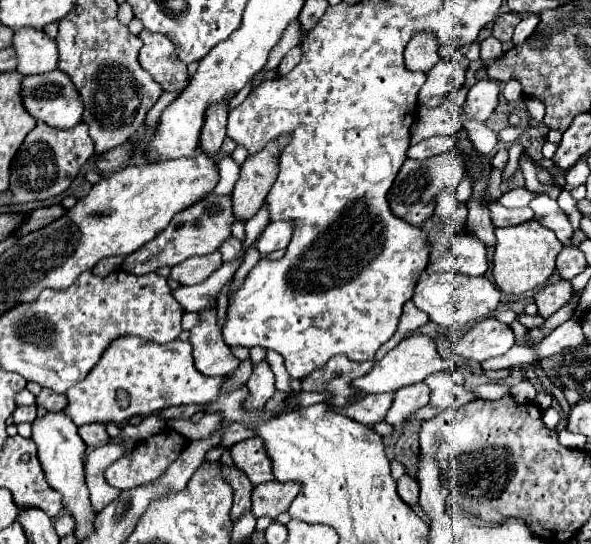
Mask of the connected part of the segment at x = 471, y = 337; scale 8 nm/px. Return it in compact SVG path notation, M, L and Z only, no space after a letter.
M486 318L476 322L458 342L454 344L454 354L466 360L484 362L494 356L506 354L514 346L514 332L508 324L496 318Z

